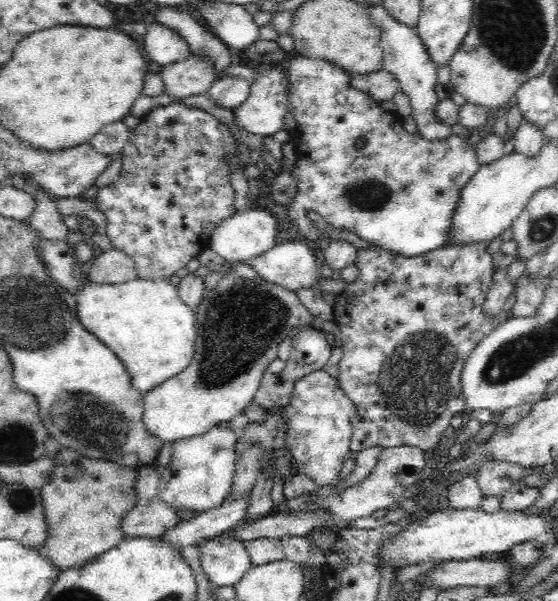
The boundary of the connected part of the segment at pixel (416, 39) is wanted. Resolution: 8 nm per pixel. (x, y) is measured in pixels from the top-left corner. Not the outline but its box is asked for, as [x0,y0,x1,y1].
[366,6,451,139]

